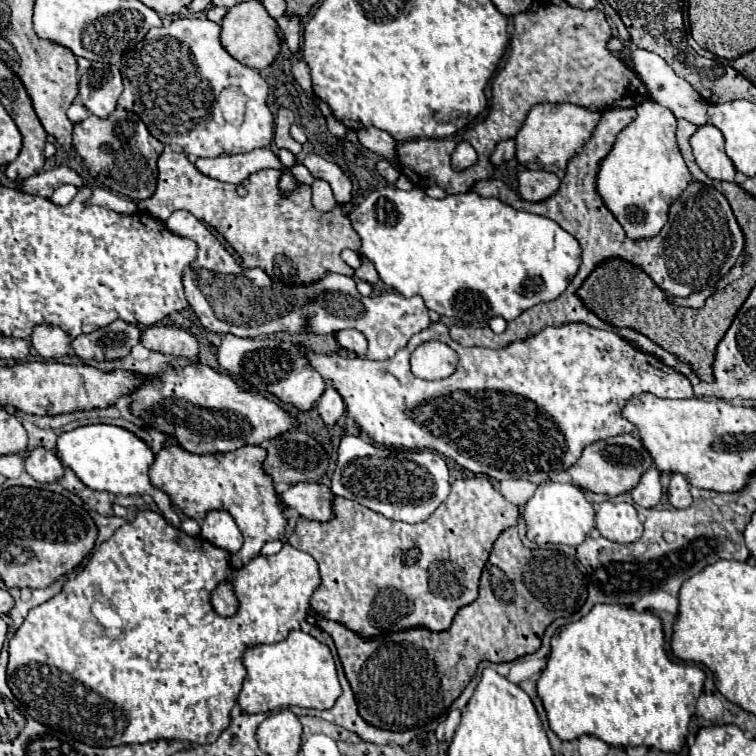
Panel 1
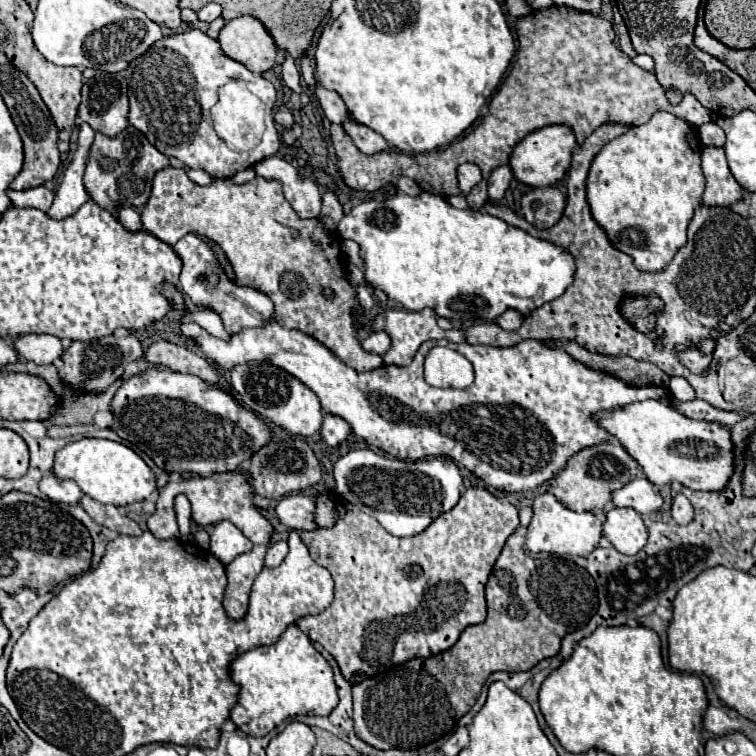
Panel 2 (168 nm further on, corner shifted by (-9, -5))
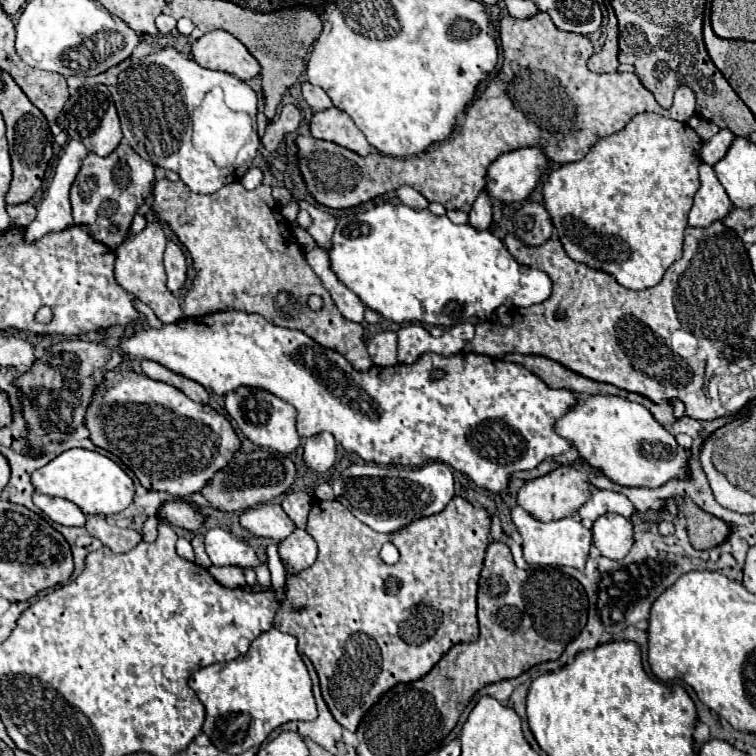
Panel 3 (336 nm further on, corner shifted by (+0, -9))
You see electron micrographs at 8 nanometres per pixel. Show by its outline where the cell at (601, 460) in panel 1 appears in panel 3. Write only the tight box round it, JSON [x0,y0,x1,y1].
[519,460,603,522]

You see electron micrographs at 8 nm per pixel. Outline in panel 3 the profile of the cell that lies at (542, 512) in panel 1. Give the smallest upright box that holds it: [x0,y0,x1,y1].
[511,506,591,568]

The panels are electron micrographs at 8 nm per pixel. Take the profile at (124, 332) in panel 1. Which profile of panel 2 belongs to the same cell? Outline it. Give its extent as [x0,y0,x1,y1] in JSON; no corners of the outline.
[58,334,144,396]

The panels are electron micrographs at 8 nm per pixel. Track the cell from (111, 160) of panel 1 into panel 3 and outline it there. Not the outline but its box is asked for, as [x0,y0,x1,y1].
[71,142,155,250]

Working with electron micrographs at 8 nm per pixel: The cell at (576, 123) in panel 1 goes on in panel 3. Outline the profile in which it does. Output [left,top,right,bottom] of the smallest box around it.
[487,146,551,202]

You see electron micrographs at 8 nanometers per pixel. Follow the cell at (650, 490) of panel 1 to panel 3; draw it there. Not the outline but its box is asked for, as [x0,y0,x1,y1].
[579,490,635,520]

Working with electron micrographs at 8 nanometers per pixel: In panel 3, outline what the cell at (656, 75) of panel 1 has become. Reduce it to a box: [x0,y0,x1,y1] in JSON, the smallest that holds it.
[701,130,735,166]

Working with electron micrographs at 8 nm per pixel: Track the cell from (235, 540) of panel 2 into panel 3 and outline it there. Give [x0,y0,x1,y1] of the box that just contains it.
[205,528,259,568]

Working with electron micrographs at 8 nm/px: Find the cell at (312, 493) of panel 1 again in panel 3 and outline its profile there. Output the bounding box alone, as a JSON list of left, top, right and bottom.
[241,504,295,540]

